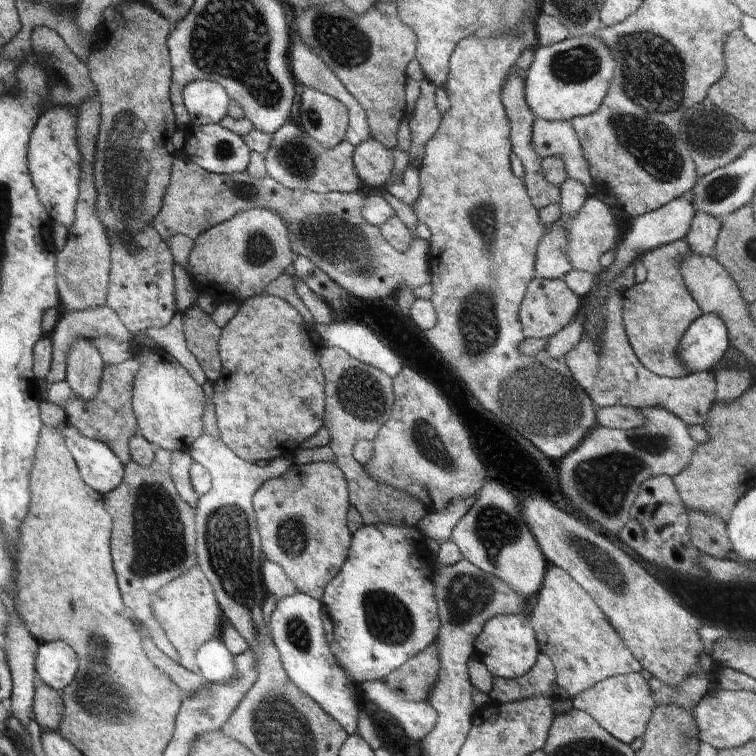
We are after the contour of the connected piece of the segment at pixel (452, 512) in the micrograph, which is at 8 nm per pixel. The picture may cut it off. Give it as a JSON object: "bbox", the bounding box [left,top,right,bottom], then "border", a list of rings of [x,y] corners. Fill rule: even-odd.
{"bbox":[417,495,477,543],"border":[[[477,495],[452,498],[443,509],[426,514],[417,527],[427,538],[432,538],[438,543],[449,540],[456,523],[472,508],[476,497]]]}

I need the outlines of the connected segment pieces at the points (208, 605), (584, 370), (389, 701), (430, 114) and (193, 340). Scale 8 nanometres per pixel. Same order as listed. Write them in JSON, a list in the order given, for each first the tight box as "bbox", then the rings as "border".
[{"bbox":[153,566,224,674],"border":[[[196,566],[181,577],[169,582],[153,596],[153,611],[167,634],[168,640],[179,654],[179,663],[190,672],[200,674],[195,654],[201,644],[210,639],[221,638],[224,624],[222,609],[219,607],[210,581]]]},{"bbox":[564,295,716,426],"border":[[[610,295],[603,304],[603,327],[597,334],[597,342],[590,337],[583,339],[564,358],[574,380],[588,393],[596,406],[636,407],[647,409],[663,407],[680,417],[688,426],[702,425],[707,412],[716,400],[716,377],[714,370],[690,373],[673,379],[659,377],[650,372],[635,355],[630,346],[623,323],[623,296]]]},{"bbox":[360,681,438,742],"border":[[[366,681],[360,684],[364,700],[374,703],[397,720],[406,737],[420,742],[438,724],[438,713],[428,701],[415,703],[398,696],[387,684]]]},{"bbox":[408,78,441,169],"border":[[[424,78],[420,82],[420,96],[416,101],[412,120],[409,122],[411,130],[411,147],[408,164],[417,169],[422,164],[422,155],[426,143],[440,126],[441,116],[434,103],[437,86],[434,86],[428,79]]]},{"bbox":[182,304,223,382],"border":[[[198,304],[191,305],[184,311],[184,315],[186,320],[182,320],[182,328],[186,347],[200,363],[207,380],[216,382],[221,378],[223,367],[219,357],[221,328]]]}]

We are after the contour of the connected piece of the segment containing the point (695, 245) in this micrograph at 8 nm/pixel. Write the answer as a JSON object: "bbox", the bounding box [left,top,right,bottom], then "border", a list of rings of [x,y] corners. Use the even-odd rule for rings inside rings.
{"bbox":[684,211,721,256],"border":[[[698,211],[684,239],[689,244],[690,250],[696,254],[713,256],[720,229],[721,222],[718,217]]]}

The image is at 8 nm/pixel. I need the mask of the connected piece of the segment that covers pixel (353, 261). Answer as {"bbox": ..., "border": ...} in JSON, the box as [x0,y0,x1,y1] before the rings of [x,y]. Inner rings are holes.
{"bbox":[151,154,431,299],"border":[[[177,154],[171,166],[171,180],[166,187],[163,205],[155,216],[151,226],[165,240],[174,235],[183,234],[191,239],[213,226],[230,220],[238,213],[250,209],[268,209],[278,213],[286,225],[290,239],[290,248],[298,255],[309,258],[318,268],[321,268],[334,282],[337,282],[350,295],[360,299],[375,299],[394,296],[399,287],[405,285],[409,289],[431,282],[430,251],[428,241],[414,238],[411,247],[405,252],[398,252],[383,236],[376,225],[370,224],[362,214],[366,196],[356,189],[351,193],[330,191],[315,193],[311,190],[293,191],[282,186],[272,177],[259,179],[246,171],[229,175],[217,175],[194,164],[192,160]]]}

